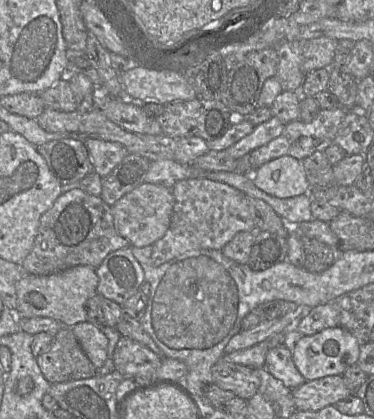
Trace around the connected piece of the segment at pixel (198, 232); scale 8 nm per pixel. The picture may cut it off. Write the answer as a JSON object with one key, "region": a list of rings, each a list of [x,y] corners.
{"region":[[[206,178],[178,181],[172,188],[173,213],[166,234],[152,244],[152,264],[158,267],[188,251],[222,250],[239,232],[257,231],[250,215],[249,197],[236,188]]]}

